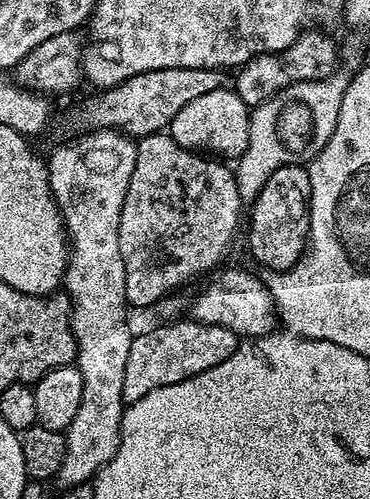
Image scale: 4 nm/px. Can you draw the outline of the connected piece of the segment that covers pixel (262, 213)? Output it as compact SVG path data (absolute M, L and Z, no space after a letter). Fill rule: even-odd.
M292 164L277 168L265 180L261 192L255 198L251 210L251 231L247 238L251 241L251 254L263 266L268 266L268 271L282 272L290 270L306 251L309 245L311 233L311 208L309 199L311 196L311 175L302 165Z

